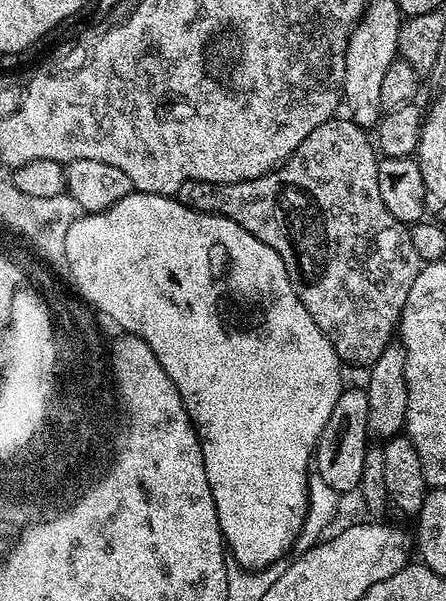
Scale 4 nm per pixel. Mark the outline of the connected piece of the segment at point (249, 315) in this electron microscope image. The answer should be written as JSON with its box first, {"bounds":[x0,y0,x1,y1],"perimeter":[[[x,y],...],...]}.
{"bounds":[66,192,343,570],"perimeter":[[[140,192],[123,196],[123,200],[111,204],[111,208],[100,210],[98,214],[89,213],[75,220],[67,232],[66,252],[75,284],[81,285],[90,297],[89,306],[97,302],[94,310],[102,310],[117,318],[134,337],[143,339],[151,348],[151,352],[155,352],[159,364],[163,364],[163,372],[171,376],[171,384],[179,388],[179,396],[201,442],[203,464],[207,480],[211,484],[211,496],[215,500],[219,528],[232,561],[242,570],[263,570],[272,562],[282,561],[286,557],[284,554],[288,555],[292,551],[293,542],[303,526],[305,509],[309,503],[311,459],[323,432],[323,424],[327,424],[327,416],[331,416],[331,408],[335,408],[335,400],[339,400],[341,395],[343,363],[331,340],[327,340],[319,324],[311,320],[311,312],[303,308],[303,300],[299,300],[287,276],[287,268],[283,268],[283,260],[279,260],[279,252],[275,252],[275,248],[267,248],[263,240],[255,240],[255,236],[251,236],[247,228],[239,228],[239,224],[235,224],[235,220],[227,216],[208,214],[185,206],[176,196]]]}

